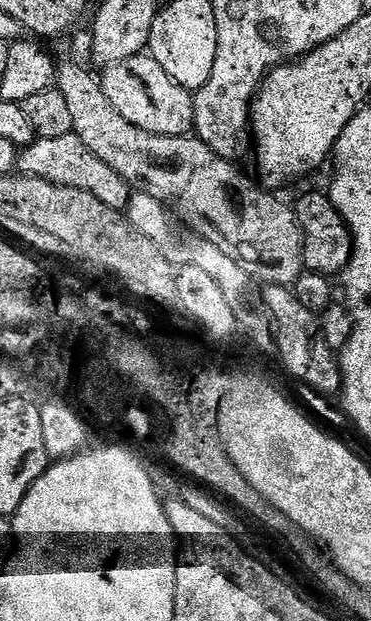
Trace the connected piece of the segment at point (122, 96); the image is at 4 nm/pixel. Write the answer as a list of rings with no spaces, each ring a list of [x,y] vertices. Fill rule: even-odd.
[[[150,54],[131,55],[114,67],[102,68],[101,86],[109,105],[113,105],[113,109],[117,109],[125,121],[148,133],[186,136],[195,126],[195,100],[192,92],[177,85],[177,81],[173,81]]]

